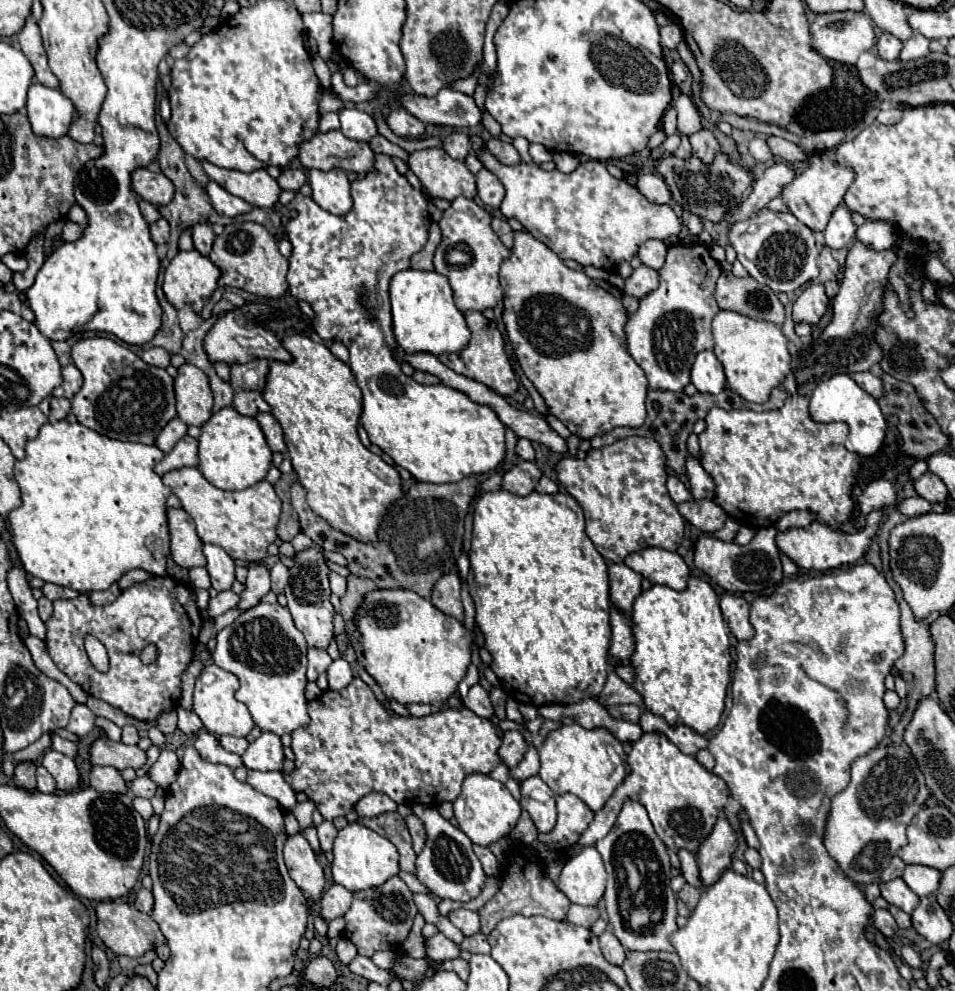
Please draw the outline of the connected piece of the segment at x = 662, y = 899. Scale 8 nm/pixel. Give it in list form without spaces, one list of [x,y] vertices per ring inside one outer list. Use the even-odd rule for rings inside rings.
[[[627,801],[607,837],[595,843],[607,871],[605,905],[613,933],[629,951],[673,951],[669,937],[677,931],[677,897],[669,887],[671,865],[663,841],[653,831],[647,811],[641,803]],[[633,917],[641,917],[635,921]]]

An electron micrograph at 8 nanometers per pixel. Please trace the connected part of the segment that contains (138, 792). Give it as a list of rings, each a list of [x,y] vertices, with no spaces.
[[[143,775],[143,777],[135,777],[133,781],[127,781],[127,791],[133,793],[135,797],[151,799],[151,797],[155,795],[155,789],[157,789],[157,783],[153,783],[147,775]]]

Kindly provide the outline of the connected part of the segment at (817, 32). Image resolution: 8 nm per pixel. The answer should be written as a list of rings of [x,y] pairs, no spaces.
[[[843,11],[843,13],[823,13],[817,15],[811,23],[811,47],[825,59],[855,67],[861,53],[869,51],[875,45],[875,29],[865,13]]]

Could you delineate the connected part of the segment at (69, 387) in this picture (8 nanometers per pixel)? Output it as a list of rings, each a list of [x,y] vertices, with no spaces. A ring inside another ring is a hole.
[[[73,363],[63,367],[63,385],[61,387],[65,391],[65,397],[73,399],[73,395],[81,389],[81,385],[83,385],[83,377],[81,377],[79,369]]]

